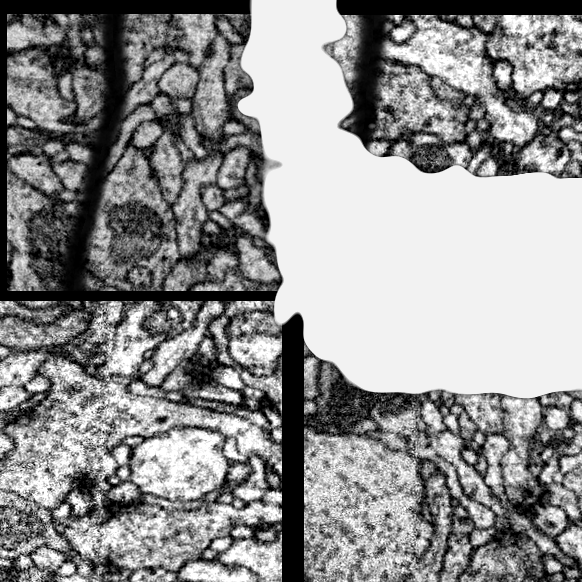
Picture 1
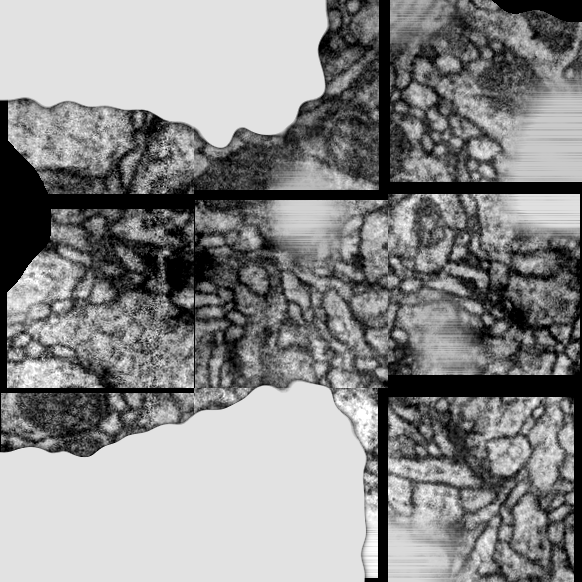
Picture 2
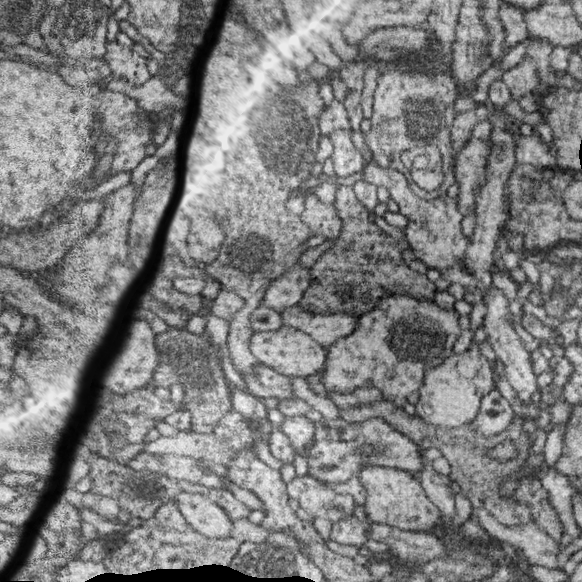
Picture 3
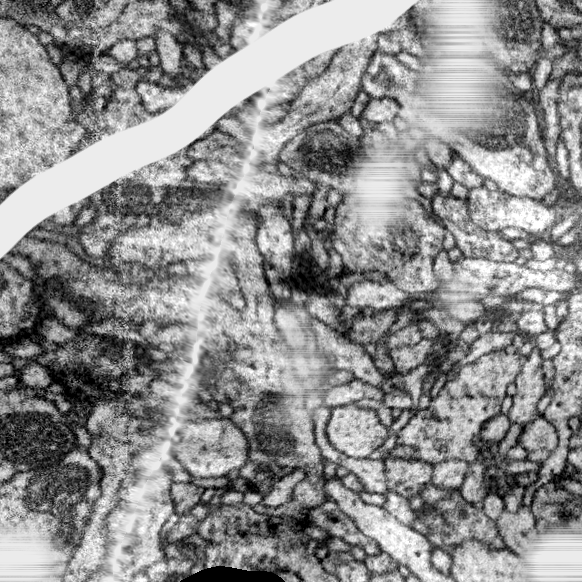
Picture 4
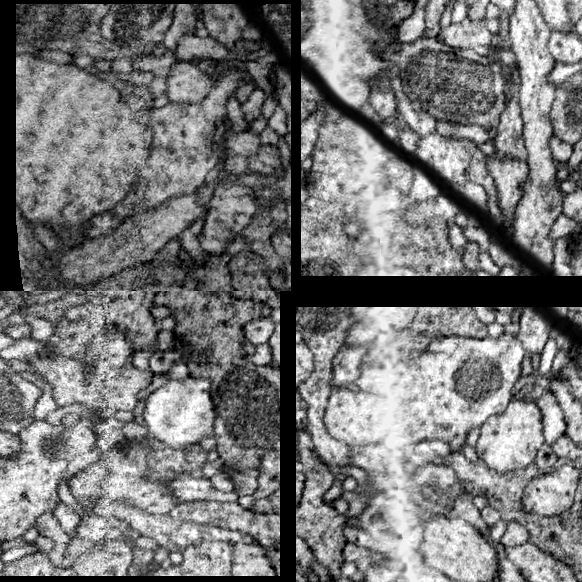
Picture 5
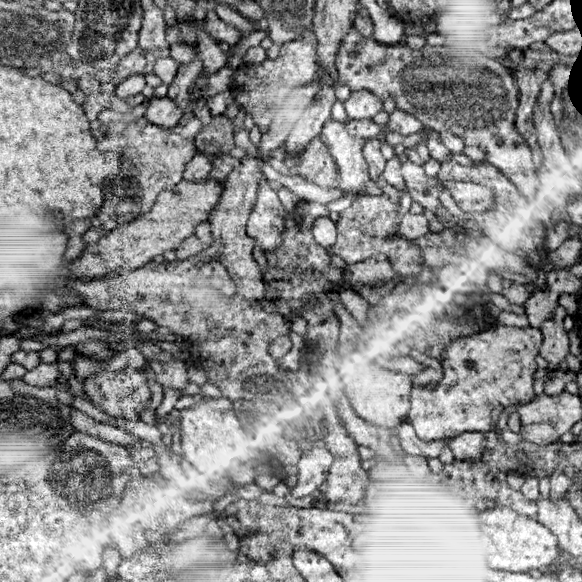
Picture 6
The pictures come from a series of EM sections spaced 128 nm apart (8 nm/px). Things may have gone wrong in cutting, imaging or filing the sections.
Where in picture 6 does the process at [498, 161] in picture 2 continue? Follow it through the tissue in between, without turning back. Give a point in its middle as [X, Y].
[437, 149]

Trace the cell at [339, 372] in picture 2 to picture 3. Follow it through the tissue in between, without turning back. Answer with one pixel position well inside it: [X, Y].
[286, 292]

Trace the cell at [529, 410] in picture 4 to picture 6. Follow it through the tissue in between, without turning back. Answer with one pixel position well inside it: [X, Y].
[556, 347]

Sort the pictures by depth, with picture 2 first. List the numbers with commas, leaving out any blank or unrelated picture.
2, 4, 6, 5, 3, 1

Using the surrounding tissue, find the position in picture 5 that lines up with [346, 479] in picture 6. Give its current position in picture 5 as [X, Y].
[316, 505]

